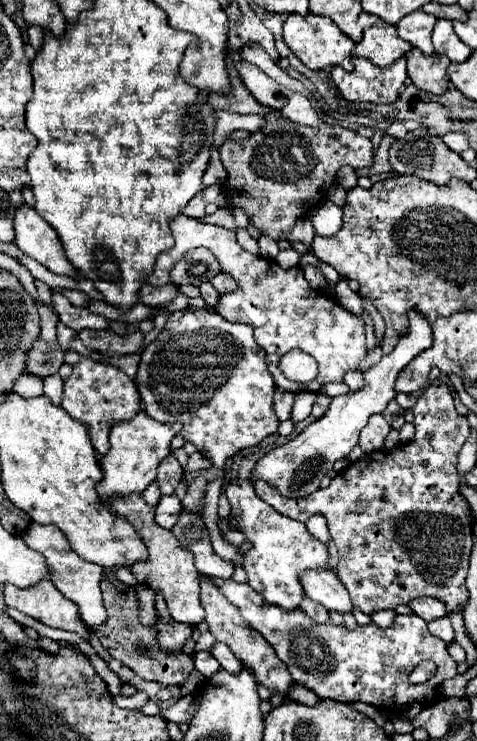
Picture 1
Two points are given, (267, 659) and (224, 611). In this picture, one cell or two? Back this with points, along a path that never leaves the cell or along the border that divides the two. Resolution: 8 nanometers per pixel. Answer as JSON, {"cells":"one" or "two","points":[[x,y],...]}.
{"cells":"one","points":[[269,658],[233,629]]}

